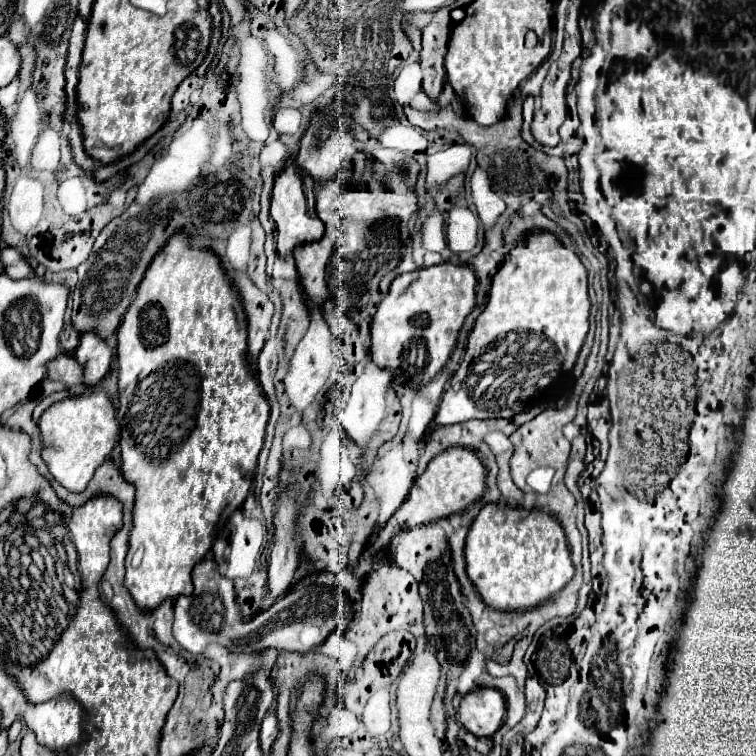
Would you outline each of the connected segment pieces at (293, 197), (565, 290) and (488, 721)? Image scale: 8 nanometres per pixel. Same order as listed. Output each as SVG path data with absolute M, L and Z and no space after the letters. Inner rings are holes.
M288 163L274 181L274 191L272 191L272 207L270 207L270 215L276 221L276 229L278 229L278 251L284 255L288 251L294 251L296 245L300 243L308 243L308 241L316 241L322 237L324 233L324 223L314 215L308 213L308 203L306 203L306 195L304 195L304 181L300 175L300 169L294 163Z
M534 233L526 245L514 247L506 253L496 275L492 277L492 287L488 293L486 309L478 315L476 325L468 337L466 353L462 357L460 369L450 379L438 413L434 417L436 425L454 425L468 419L490 419L490 417L514 417L516 413L526 411L528 401L536 393L536 383L550 373L568 373L582 349L582 343L588 333L590 317L590 299L586 289L586 269L578 255L564 247L552 233ZM492 369L494 381L486 387L484 399L474 403L474 387L482 381L484 373Z
M478 687L464 695L458 713L460 723L476 737L492 737L504 721L504 695L498 689Z

